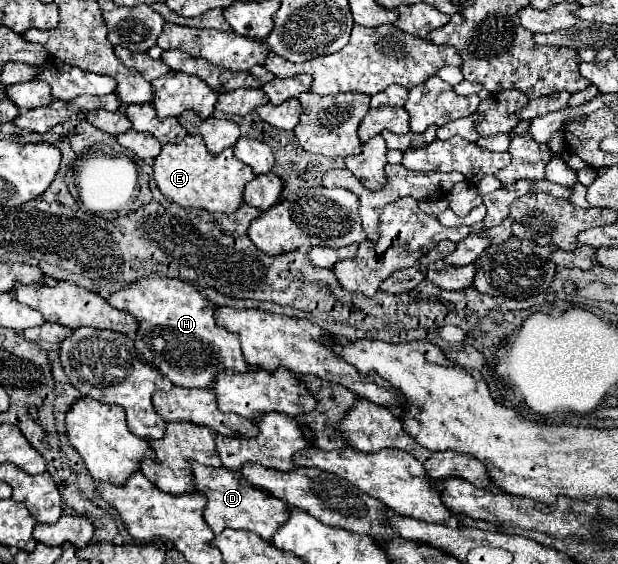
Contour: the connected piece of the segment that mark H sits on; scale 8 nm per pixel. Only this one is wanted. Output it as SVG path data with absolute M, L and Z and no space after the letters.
M148 275L138 279L136 285L112 293L108 303L134 315L138 321L134 341L138 355L166 375L174 385L188 389L212 389L218 373L224 369L248 373L238 335L216 323L214 303L196 285L180 279L168 279L164 275Z

